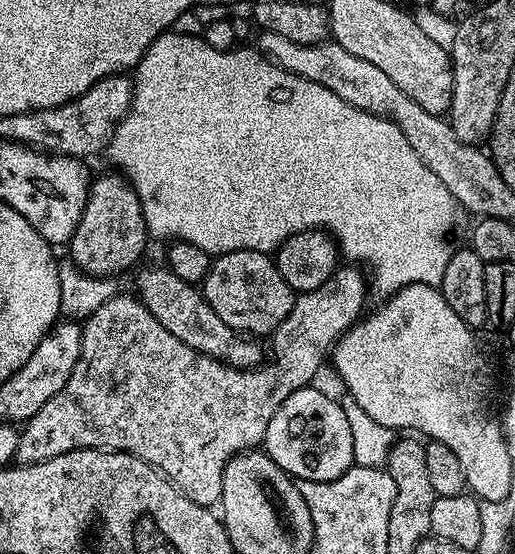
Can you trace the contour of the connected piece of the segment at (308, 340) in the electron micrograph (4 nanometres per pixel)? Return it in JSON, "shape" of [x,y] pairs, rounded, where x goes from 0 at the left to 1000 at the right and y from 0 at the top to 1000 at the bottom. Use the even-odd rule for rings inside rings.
{"shape":[[[662,480],[643,495],[643,502],[635,502],[635,509],[627,509],[627,516],[617,516],[616,522],[602,527],[583,529],[571,540],[565,567],[557,567],[557,574],[550,574],[546,587],[526,603],[530,635],[538,641],[538,652],[532,657],[515,653],[495,664],[470,666],[452,664],[449,659],[419,650],[402,639],[371,632],[371,625],[363,625],[363,617],[348,617],[348,610],[340,610],[340,603],[332,603],[320,590],[309,588],[309,581],[301,581],[297,569],[276,552],[264,532],[239,534],[239,531],[225,531],[204,545],[200,552],[192,552],[173,572],[165,574],[157,585],[153,646],[138,668],[122,704],[115,704],[115,711],[107,711],[107,718],[99,718],[99,726],[91,726],[83,733],[83,740],[76,740],[60,756],[47,760],[33,791],[31,836],[66,838],[68,834],[83,834],[107,827],[115,819],[144,816],[148,809],[200,809],[221,816],[250,816],[256,823],[268,823],[272,830],[285,832],[307,852],[320,854],[357,895],[371,899],[371,906],[400,913],[419,912],[429,901],[433,848],[441,841],[445,829],[460,821],[462,816],[497,810],[513,796],[518,769],[526,769],[526,755],[534,755],[542,733],[550,733],[550,726],[557,726],[557,718],[573,704],[598,700],[614,688],[608,684],[614,682],[623,655],[629,650],[633,655],[635,644],[645,637],[647,623],[682,587],[703,576],[705,561],[701,563],[701,560],[709,552],[709,513],[713,520],[713,498],[699,482]]]}

